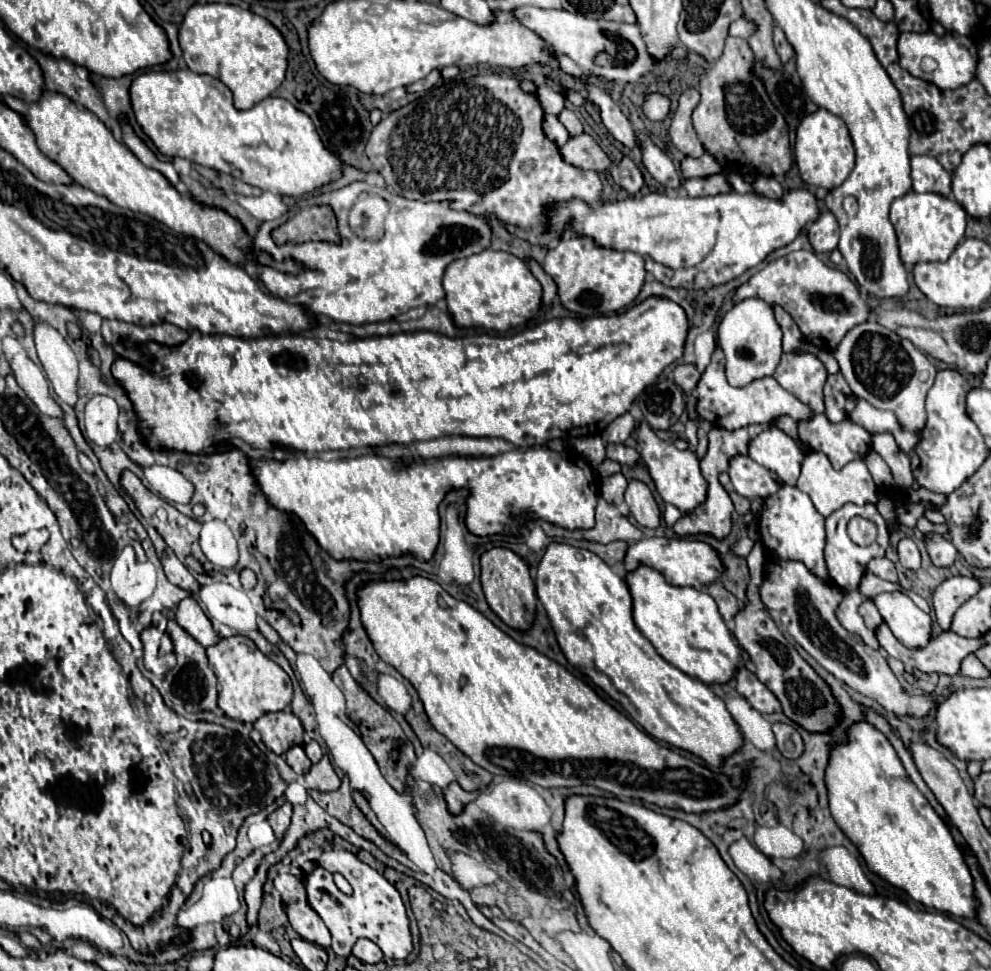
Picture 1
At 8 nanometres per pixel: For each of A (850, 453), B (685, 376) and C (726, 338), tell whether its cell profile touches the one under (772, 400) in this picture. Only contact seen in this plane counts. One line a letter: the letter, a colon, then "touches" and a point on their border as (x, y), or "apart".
A: touches (805, 419)
B: touches (698, 381)
C: touches (726, 376)

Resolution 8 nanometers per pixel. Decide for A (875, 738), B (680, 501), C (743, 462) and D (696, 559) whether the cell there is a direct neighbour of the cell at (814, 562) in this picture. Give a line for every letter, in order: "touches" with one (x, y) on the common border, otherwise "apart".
A: apart
B: apart
C: touches (773, 493)
D: apart

